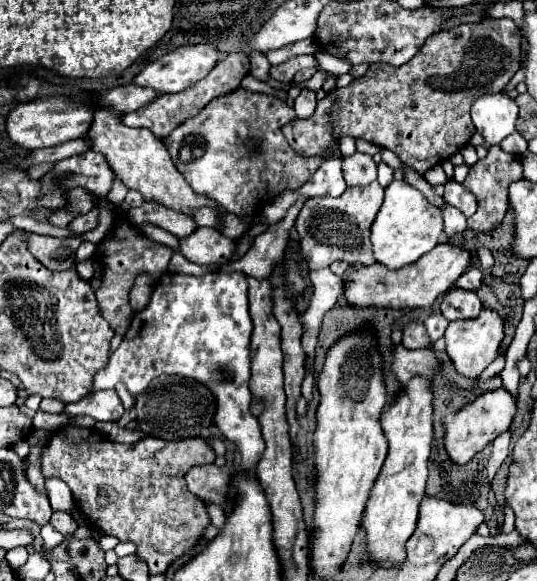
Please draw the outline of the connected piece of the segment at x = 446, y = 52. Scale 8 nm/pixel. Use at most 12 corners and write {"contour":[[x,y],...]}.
{"contour":[[483,18],[375,62],[285,124],[301,156],[341,136],[423,176],[471,140],[471,104],[519,70],[521,30]]}

